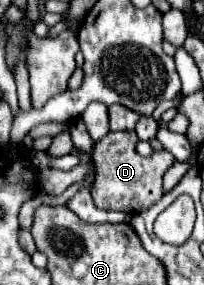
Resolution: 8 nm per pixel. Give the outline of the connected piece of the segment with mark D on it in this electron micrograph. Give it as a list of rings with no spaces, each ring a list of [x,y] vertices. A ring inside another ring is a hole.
[[[118,131],[108,133],[102,141],[94,145],[94,165],[96,181],[92,187],[92,197],[96,207],[114,209],[124,213],[136,213],[160,201],[162,197],[162,175],[172,165],[172,155],[168,151],[156,151],[152,157],[142,157],[136,151],[138,135],[136,131]]]

